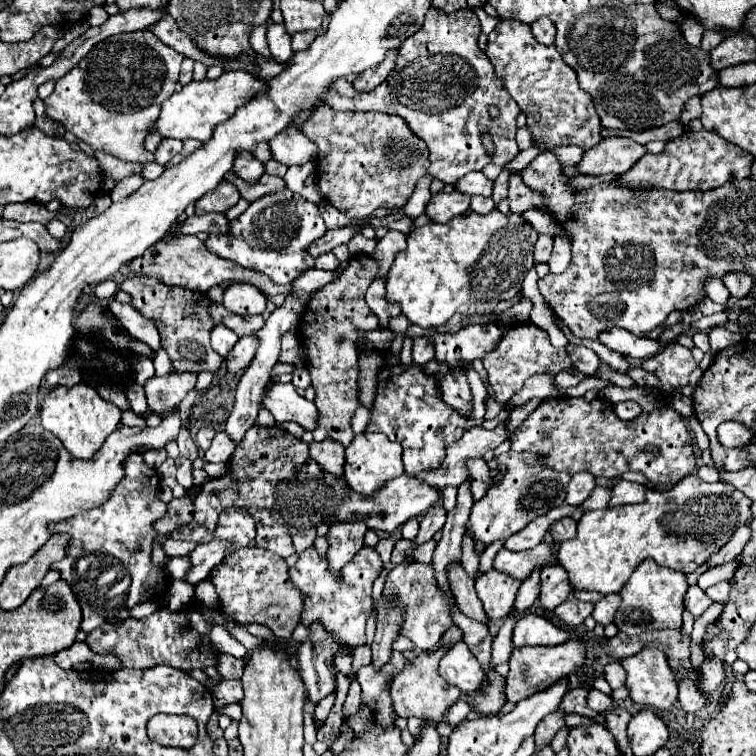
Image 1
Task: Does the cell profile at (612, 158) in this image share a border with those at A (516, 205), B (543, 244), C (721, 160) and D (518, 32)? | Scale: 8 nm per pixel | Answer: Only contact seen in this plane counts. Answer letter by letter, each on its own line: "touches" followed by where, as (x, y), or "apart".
A: apart
B: apart
C: touches (634, 164)
D: touches (594, 146)

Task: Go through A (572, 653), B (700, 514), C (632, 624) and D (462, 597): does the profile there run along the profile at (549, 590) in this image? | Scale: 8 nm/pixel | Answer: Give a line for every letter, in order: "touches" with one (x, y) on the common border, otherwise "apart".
A: apart
B: touches (567, 574)
C: apart
D: apart

